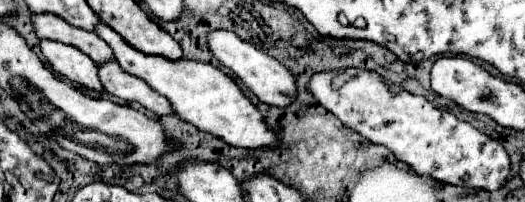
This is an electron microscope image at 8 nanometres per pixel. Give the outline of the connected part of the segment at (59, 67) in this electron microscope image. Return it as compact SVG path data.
M40 42L40 50L52 68L64 78L80 84L82 88L102 92L102 82L98 78L98 66L84 52L62 42Z

